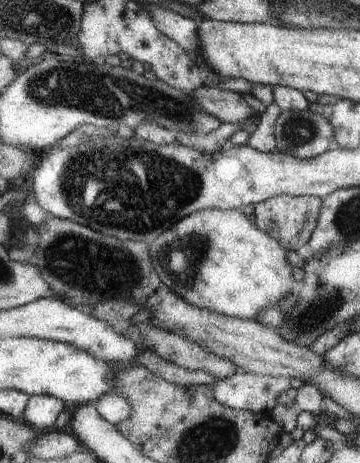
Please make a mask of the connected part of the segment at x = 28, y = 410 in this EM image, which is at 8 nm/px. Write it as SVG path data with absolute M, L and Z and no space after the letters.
M32 395L22 412L22 417L26 424L31 424L40 431L48 431L55 428L56 418L66 407L68 404L55 396Z

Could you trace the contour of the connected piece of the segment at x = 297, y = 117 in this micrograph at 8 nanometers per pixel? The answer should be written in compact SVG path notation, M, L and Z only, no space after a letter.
M309 108L280 112L274 136L276 151L301 159L314 158L336 147L334 130L326 116L314 114Z

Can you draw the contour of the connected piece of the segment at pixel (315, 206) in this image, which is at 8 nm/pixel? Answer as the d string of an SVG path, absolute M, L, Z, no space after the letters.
M274 195L255 204L254 222L258 224L258 228L273 236L282 248L304 253L310 237L317 228L323 202L323 199L313 196Z

